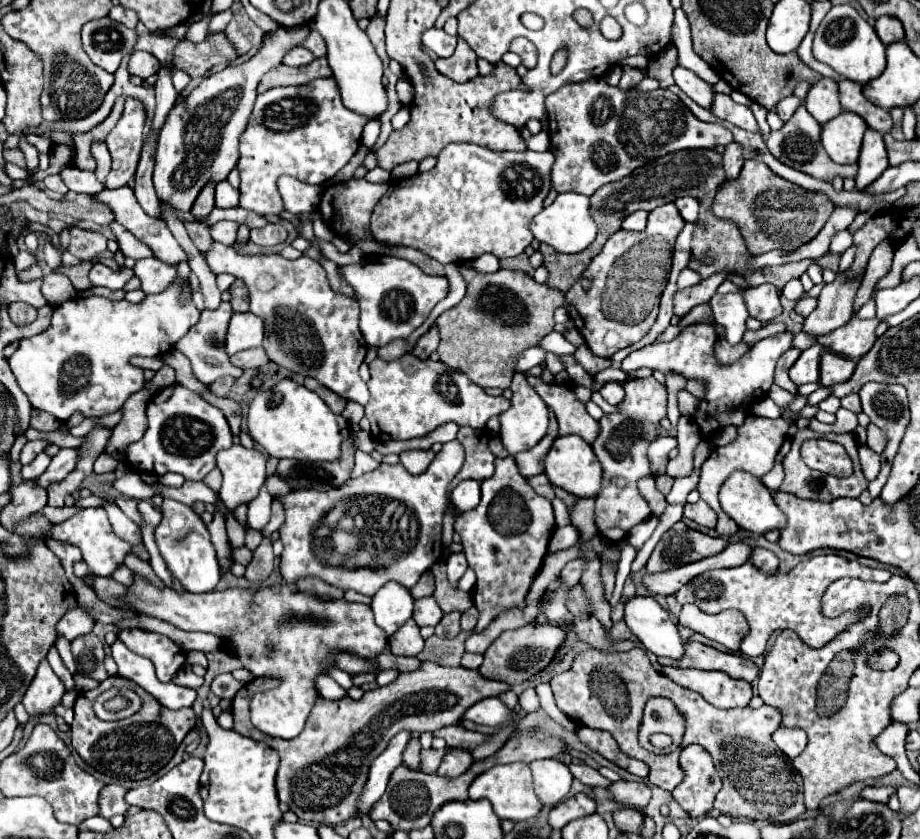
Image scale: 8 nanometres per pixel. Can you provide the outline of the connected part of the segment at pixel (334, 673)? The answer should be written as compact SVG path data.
M333 666L333 668L329 668L329 670L327 670L327 674L329 674L329 676L331 676L339 686L343 686L345 690L349 690L349 688L353 686L351 676L349 676L347 672L343 672L343 670L339 670L339 668L335 668L335 666Z

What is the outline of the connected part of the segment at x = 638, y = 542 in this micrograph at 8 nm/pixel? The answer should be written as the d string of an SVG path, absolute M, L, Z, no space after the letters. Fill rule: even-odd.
M651 516L651 518L643 520L641 524L637 524L637 526L633 526L633 528L629 530L627 542L639 551L643 544L651 538L651 534L655 532L657 526L659 526L659 518L657 518L657 516Z

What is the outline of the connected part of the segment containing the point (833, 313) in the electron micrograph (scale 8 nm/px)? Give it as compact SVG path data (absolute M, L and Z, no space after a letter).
M837 272L835 280L823 286L817 308L805 318L803 330L813 336L821 336L847 324L853 316L853 300L861 280L861 274L849 278L847 272Z

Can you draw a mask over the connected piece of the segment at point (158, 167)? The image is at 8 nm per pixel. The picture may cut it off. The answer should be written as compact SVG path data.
M279 26L273 34L263 36L261 48L251 60L205 78L181 104L173 106L165 126L161 128L155 156L153 184L161 202L187 212L209 180L219 182L227 178L231 168L237 164L239 136L249 124L259 80L265 72L283 64L285 52L299 46L309 32L309 26Z

